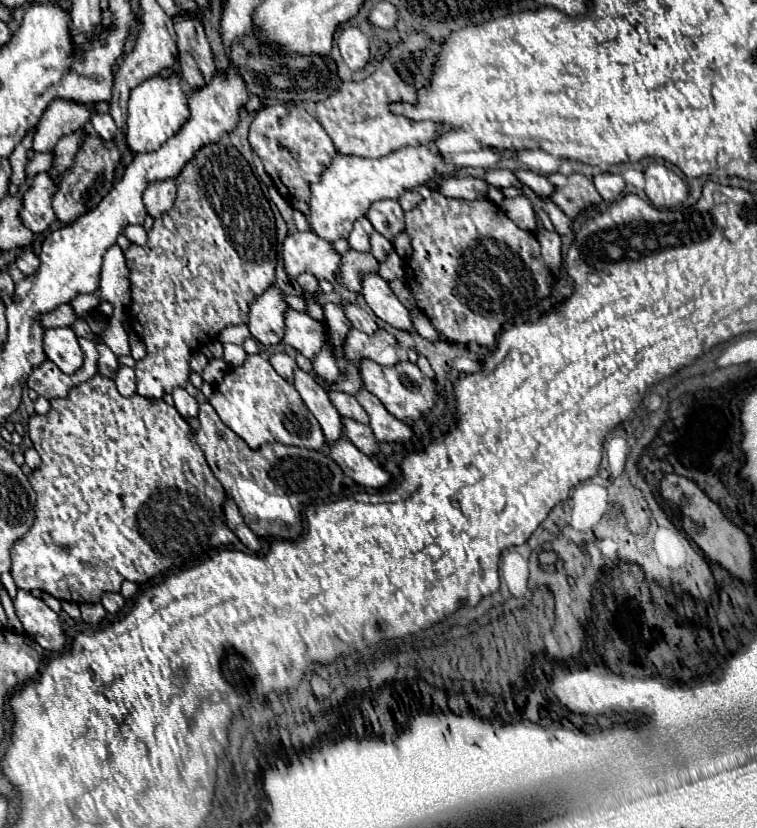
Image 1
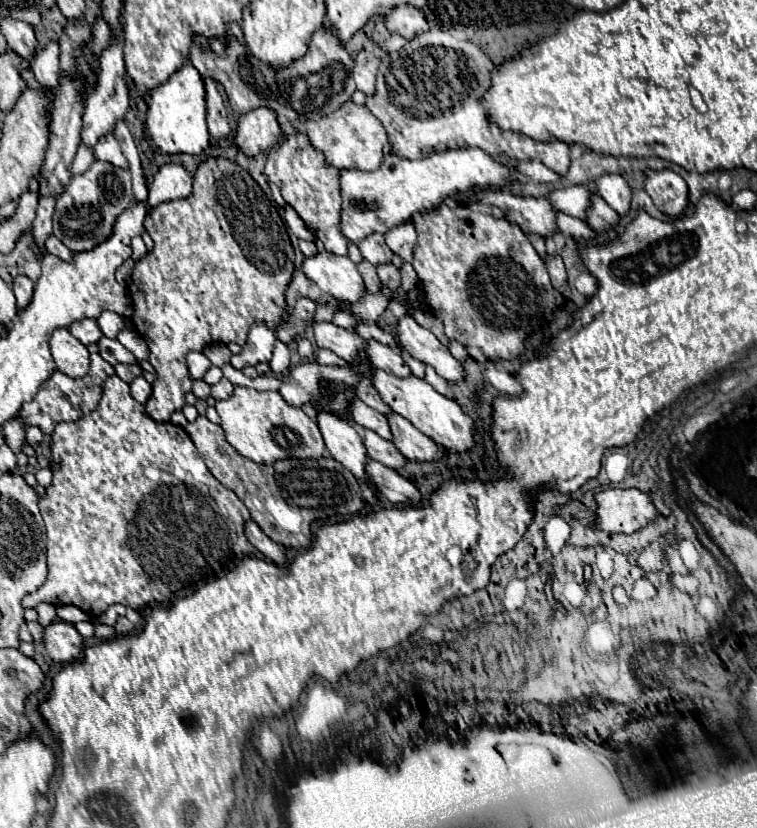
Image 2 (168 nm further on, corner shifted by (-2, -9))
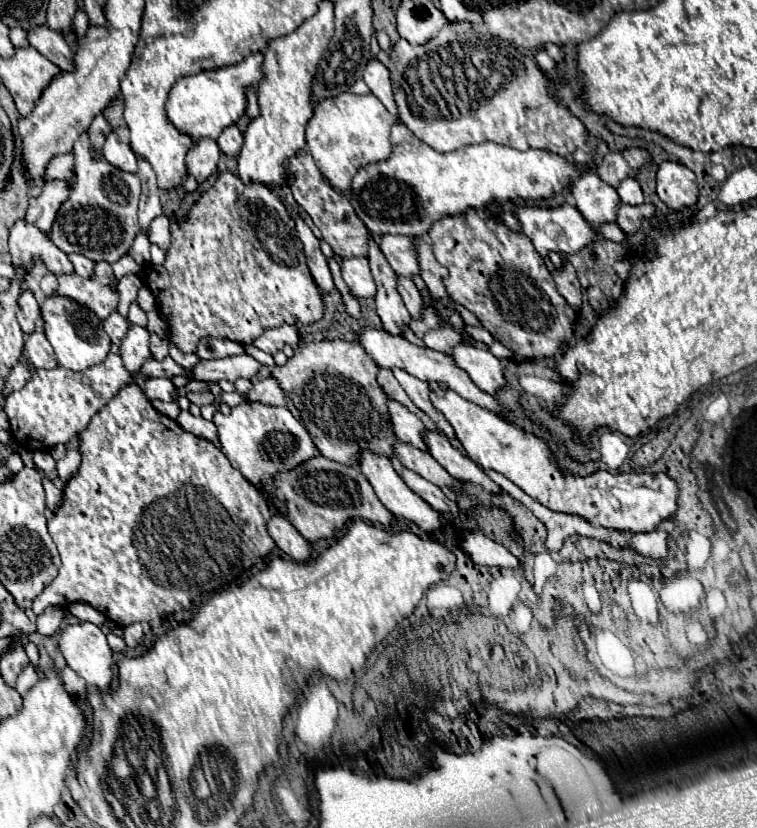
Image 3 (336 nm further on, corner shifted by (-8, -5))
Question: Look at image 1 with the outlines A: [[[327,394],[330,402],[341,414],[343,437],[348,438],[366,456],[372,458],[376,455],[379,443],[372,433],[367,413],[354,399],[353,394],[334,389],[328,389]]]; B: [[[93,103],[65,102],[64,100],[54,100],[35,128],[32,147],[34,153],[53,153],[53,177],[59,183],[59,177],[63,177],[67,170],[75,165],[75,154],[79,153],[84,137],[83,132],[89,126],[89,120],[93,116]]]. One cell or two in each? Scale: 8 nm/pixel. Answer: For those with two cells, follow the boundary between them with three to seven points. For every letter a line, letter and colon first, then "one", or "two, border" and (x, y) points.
A: two, border (341, 417), (349, 417), (368, 425)
B: two, border (85, 128), (81, 127), (66, 134), (53, 147), (53, 152)

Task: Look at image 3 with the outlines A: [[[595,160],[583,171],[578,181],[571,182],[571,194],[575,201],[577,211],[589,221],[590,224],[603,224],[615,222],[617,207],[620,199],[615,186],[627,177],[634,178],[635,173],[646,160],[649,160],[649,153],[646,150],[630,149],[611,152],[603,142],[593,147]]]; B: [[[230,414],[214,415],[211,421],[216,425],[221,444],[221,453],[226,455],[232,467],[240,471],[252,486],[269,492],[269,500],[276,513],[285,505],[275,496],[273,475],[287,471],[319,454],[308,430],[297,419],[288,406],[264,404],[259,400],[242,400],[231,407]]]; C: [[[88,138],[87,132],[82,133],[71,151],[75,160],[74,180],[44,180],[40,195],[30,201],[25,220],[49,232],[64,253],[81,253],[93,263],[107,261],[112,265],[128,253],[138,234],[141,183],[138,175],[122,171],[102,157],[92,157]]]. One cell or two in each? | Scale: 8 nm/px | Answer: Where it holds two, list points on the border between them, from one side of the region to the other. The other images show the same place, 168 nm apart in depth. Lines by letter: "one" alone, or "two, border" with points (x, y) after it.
A: two, border (609, 150), (596, 169), (604, 181), (614, 186)
B: one
C: two, border (74, 180), (69, 194), (58, 207), (50, 227), (50, 232)

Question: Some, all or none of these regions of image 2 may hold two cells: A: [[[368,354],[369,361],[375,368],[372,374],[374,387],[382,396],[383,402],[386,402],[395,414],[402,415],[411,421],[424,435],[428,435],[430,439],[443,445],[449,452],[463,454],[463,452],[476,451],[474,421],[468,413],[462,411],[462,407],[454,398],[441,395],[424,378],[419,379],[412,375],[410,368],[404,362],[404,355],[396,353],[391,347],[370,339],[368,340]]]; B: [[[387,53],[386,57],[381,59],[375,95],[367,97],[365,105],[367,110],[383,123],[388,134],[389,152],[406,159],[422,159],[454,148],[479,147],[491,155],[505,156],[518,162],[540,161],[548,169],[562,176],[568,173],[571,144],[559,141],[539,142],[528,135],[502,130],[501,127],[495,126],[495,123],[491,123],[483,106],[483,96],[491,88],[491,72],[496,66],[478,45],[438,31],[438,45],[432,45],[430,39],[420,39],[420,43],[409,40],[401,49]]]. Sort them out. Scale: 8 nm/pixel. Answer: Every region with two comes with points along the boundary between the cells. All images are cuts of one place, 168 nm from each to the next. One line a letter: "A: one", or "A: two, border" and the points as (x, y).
A: two, border (375, 370), (384, 370), (399, 377), (411, 375)
B: one

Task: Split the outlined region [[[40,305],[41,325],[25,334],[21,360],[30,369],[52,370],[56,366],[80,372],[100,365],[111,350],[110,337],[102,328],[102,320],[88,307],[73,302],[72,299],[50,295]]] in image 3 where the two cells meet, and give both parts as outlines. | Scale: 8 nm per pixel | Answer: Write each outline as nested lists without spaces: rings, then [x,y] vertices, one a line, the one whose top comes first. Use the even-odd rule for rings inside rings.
[[[53,294],[45,299],[40,305],[41,325],[44,326],[48,342],[56,354],[58,366],[80,372],[100,365],[111,351],[110,337],[102,328],[102,320],[88,307],[81,306],[72,299]]]
[[[39,325],[28,334],[25,334],[24,347],[22,348],[21,360],[30,369],[52,370],[58,366],[56,354],[48,342],[44,326]]]

